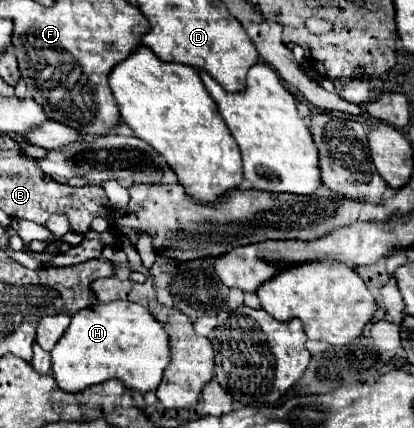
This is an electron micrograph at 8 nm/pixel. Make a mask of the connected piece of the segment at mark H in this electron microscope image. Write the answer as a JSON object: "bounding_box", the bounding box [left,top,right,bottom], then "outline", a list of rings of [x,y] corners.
{"bounding_box":[51,300,171,394],"outline":[[[115,300],[83,308],[71,316],[69,330],[51,352],[53,376],[67,392],[81,392],[109,378],[119,378],[129,390],[141,394],[157,390],[165,368],[171,362],[171,346],[165,326],[143,306]]]}

